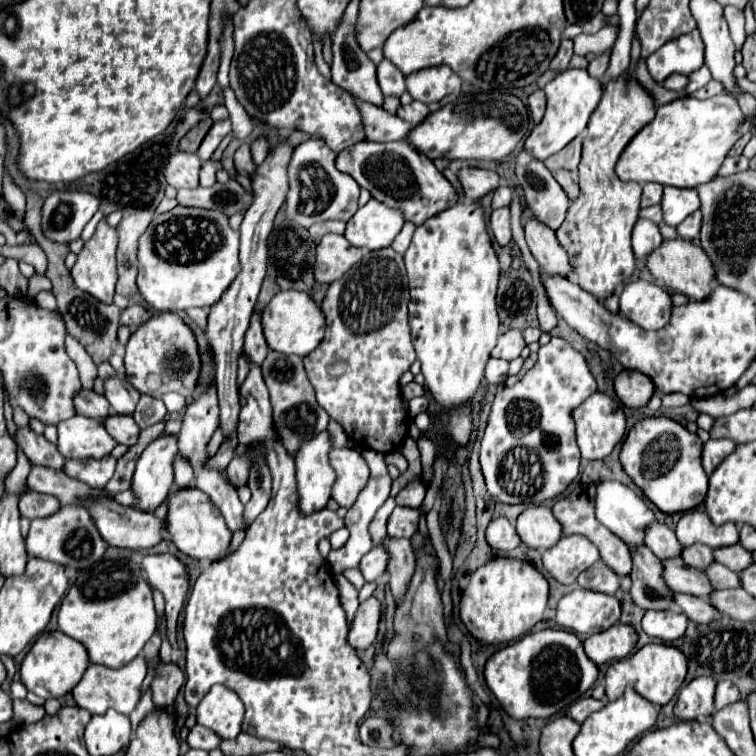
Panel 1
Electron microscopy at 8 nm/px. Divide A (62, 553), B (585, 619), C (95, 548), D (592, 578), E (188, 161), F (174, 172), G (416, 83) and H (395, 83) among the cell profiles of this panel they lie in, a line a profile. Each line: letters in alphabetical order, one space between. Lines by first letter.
A C
B
D
E F
G
H

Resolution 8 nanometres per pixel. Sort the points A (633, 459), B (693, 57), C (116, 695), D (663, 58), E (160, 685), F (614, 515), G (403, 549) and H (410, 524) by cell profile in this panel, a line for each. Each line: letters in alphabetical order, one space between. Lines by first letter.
A
B D
C
E
F
G
H

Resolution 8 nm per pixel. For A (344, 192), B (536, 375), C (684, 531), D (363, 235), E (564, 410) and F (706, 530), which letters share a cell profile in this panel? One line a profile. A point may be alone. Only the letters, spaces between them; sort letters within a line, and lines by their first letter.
A
B E
C F
D

